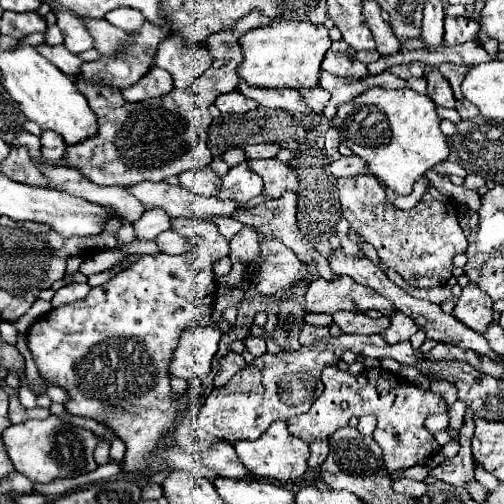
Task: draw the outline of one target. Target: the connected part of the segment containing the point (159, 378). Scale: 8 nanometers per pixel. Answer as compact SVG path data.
M175 218L173 230L179 234L191 234L193 252L173 258L167 254L141 256L141 260L135 262L127 272L117 274L113 280L97 288L91 288L83 300L53 308L27 330L27 346L43 380L63 388L69 396L65 410L73 416L99 420L125 442L127 450L121 470L127 474L149 474L163 436L167 436L183 418L185 404L183 398L177 398L171 390L169 364L185 330L195 326L195 322L199 322L199 326L211 324L217 294L213 266L217 260L229 254L229 240L225 240L225 236L211 222Z

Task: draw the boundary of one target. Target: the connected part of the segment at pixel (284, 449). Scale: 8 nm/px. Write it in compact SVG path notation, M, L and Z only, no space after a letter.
M279 420L273 422L257 440L237 440L235 452L245 468L257 478L269 480L273 484L283 484L301 478L307 472L307 456L309 456L309 444L291 436L287 432L287 422Z

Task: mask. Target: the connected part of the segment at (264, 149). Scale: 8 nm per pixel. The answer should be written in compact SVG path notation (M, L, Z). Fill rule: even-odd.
M259 144L259 146L245 146L243 148L247 158L273 158L281 146L279 144Z

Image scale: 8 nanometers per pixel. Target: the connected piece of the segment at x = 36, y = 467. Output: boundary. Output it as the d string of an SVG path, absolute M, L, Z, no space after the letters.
M51 414L45 420L27 420L27 422L9 426L3 432L3 446L15 470L25 474L33 482L49 482L53 478L79 476L97 468L93 460L97 436L91 430L77 428L69 422L63 422L55 414Z

